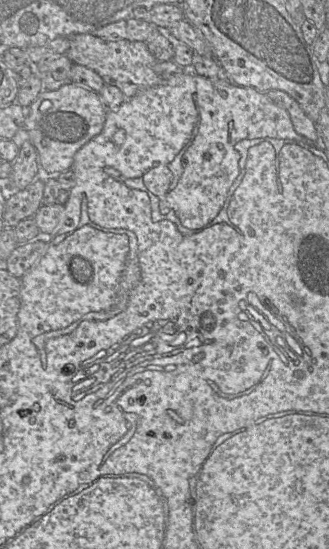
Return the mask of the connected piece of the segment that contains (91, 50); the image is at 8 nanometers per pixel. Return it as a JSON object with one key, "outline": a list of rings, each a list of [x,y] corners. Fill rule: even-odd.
{"outline":[[[74,34],[69,36],[69,40],[70,47],[65,56],[73,63],[94,70],[105,83],[119,88],[126,99],[163,83],[155,71],[158,61],[150,53],[145,42],[106,40],[93,34]]]}

